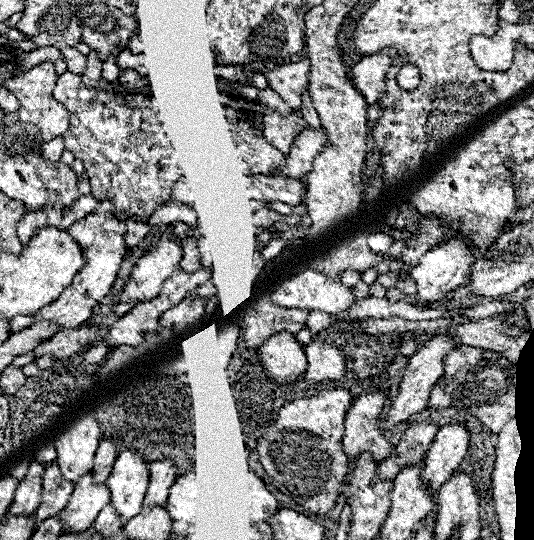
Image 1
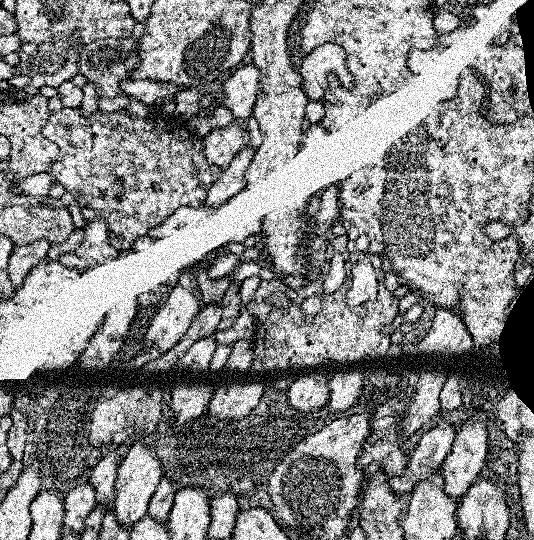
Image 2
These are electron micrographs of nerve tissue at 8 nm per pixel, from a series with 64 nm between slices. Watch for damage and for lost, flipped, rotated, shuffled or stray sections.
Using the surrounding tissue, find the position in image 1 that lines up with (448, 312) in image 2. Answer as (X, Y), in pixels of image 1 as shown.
(452, 228)

